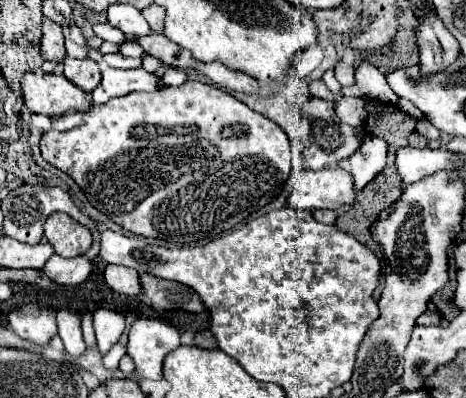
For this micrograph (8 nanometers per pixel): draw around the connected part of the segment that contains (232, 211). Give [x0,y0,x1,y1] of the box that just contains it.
[41,81,291,245]

